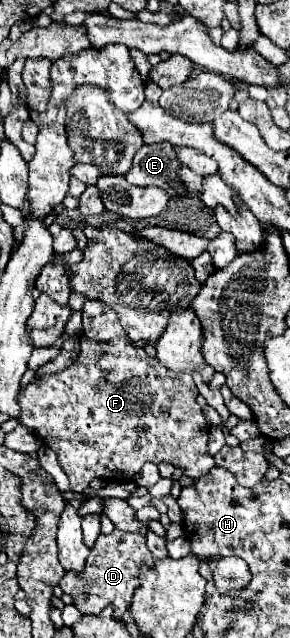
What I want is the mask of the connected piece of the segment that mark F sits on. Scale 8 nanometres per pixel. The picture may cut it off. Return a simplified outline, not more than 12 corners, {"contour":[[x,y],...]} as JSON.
{"contour":[[98,300],[80,354],[20,392],[72,492],[214,468],[188,372]]}

